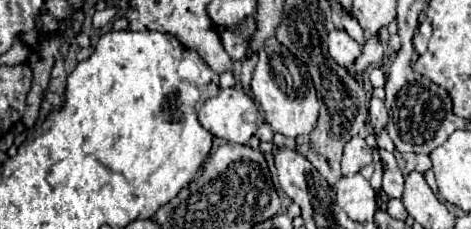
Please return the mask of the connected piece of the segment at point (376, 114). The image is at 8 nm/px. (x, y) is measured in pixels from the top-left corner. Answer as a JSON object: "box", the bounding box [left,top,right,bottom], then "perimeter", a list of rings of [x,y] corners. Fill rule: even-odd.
{"box":[369,97,387,135],"perimeter":[[[373,97],[373,99],[371,99],[371,105],[369,105],[369,123],[371,123],[375,135],[379,135],[379,133],[385,129],[385,125],[387,125],[385,105],[383,105],[383,101],[377,99],[377,97]]]}

